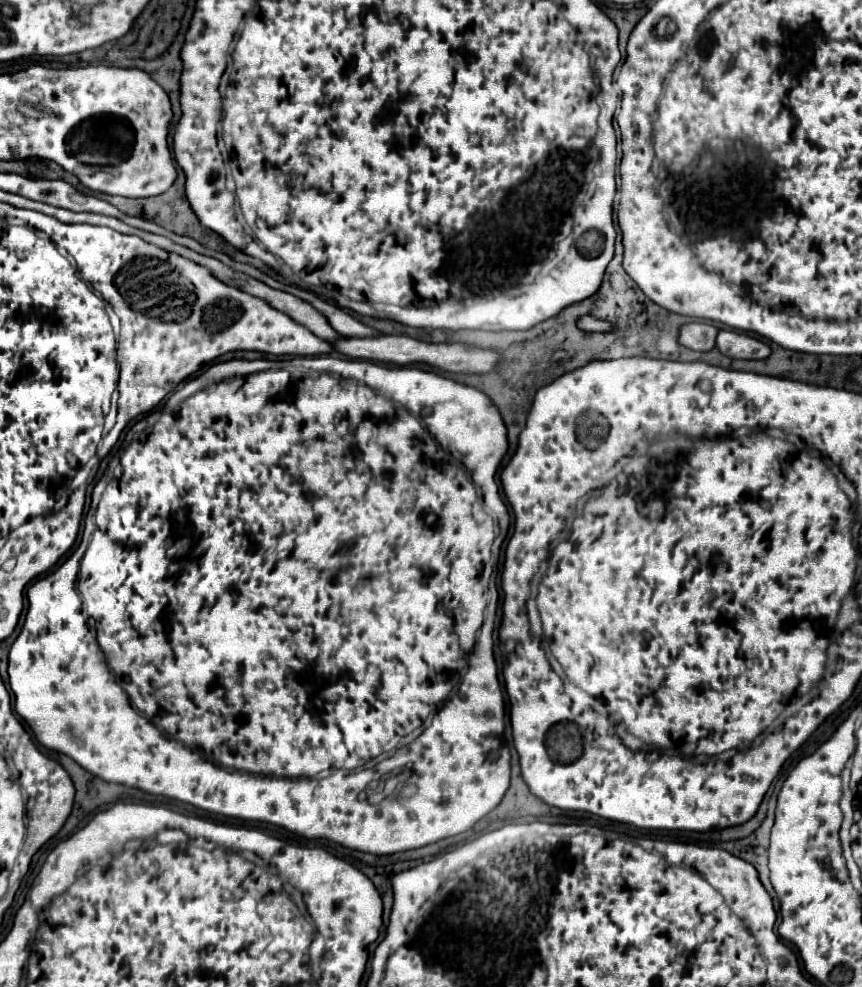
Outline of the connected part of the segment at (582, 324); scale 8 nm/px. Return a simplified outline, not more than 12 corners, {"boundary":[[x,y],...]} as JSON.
{"boundary":[[591,314],[580,317],[577,325],[586,332],[613,331],[613,323]]}

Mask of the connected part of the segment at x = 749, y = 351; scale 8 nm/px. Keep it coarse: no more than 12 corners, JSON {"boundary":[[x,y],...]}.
{"boundary":[[725,329],[717,349],[733,359],[767,359],[763,341]]}

